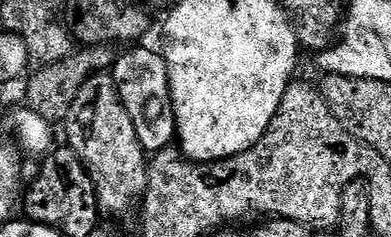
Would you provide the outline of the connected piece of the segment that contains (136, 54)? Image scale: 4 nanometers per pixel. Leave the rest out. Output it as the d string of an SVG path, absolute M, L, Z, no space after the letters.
M145 45L134 46L133 49L121 56L115 63L113 63L113 73L118 79L117 88L119 90L119 97L122 99L124 105L132 117L135 127L136 140L139 140L144 150L148 153L156 153L165 148L168 148L172 143L172 139L177 135L177 120L175 117L175 107L173 90L170 81L170 65L166 60L166 56L157 53L151 49L145 48Z

